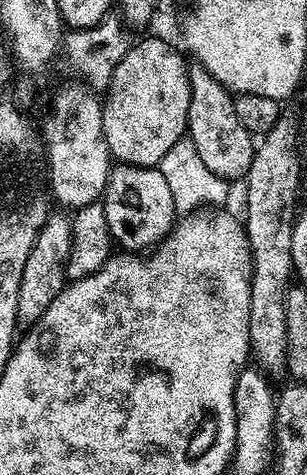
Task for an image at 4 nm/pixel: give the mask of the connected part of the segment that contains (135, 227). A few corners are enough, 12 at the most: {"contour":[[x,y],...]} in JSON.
{"contour":[[116,164],[101,204],[112,242],[150,250],[177,220],[158,167]]}

